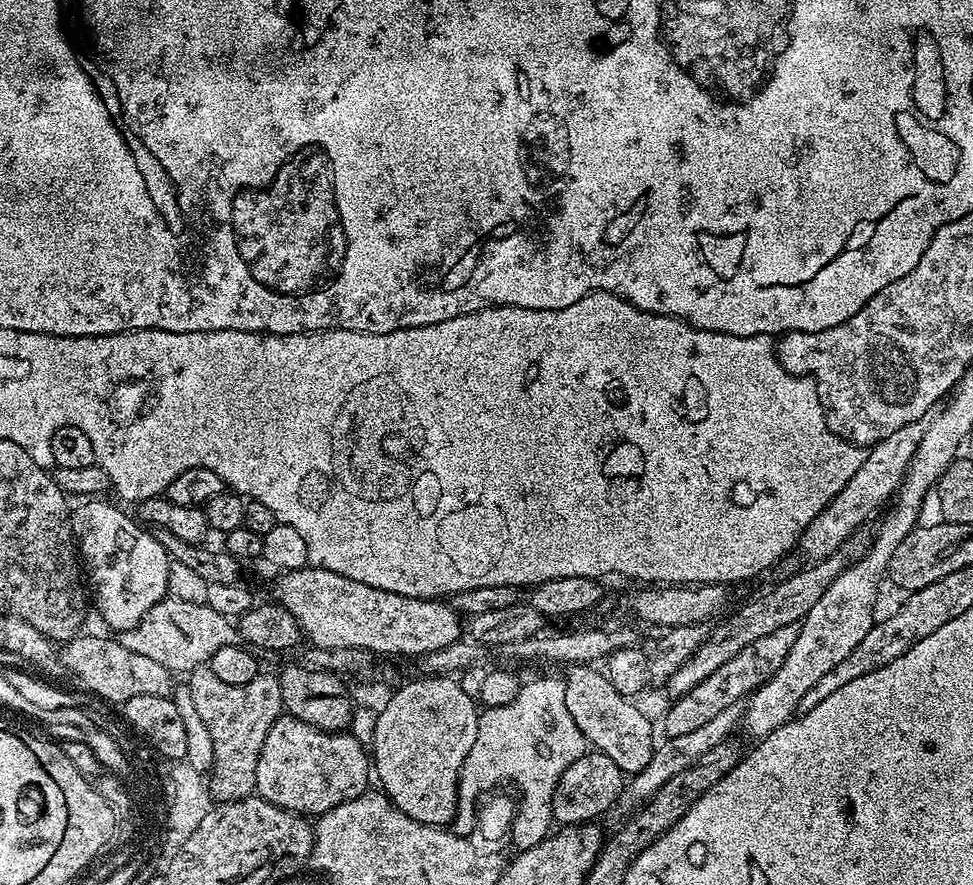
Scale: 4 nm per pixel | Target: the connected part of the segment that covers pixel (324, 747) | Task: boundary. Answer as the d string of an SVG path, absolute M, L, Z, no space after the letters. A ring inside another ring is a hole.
M281 718L266 734L264 749L260 752L255 788L264 788L272 796L271 804L280 800L277 808L292 804L289 812L302 814L305 808L324 808L327 812L342 802L352 800L369 791L370 756L351 734L333 734L317 730L306 722ZM340 760L344 760L344 788L340 788ZM288 776L288 780L284 780Z

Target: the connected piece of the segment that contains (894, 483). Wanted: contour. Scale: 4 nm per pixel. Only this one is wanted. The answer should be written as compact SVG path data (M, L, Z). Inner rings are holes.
M922 422L907 423L889 437L873 445L866 453L862 466L850 482L819 512L809 519L796 543L797 549L815 562L829 557L849 536L857 531L876 510L877 512L895 495L904 478L905 470L912 464L913 456L921 442L925 425Z

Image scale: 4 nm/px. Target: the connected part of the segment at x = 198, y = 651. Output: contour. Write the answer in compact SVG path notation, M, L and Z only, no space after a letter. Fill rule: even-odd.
M169 595L159 600L153 608L130 630L119 633L118 639L126 650L150 658L156 668L169 668L172 672L187 674L193 668L207 665L208 660L222 646L234 646L238 643L238 628L234 620L225 614L218 614L208 604L186 602Z

